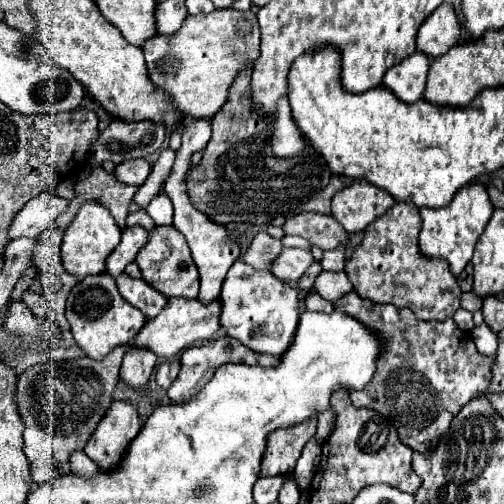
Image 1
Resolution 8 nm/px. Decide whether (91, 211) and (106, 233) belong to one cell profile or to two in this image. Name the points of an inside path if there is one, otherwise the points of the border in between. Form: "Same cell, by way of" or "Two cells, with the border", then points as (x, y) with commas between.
Same cell, by way of (95, 224)

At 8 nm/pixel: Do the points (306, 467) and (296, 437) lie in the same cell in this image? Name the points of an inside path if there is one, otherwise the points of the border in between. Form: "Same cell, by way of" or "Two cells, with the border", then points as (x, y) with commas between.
Two cells, with the border (293, 473), (297, 461), (300, 459), (300, 456), (302, 455), (304, 446), (308, 443), (308, 440), (312, 439), (312, 436), (315, 436)

